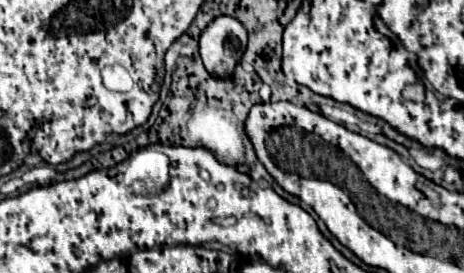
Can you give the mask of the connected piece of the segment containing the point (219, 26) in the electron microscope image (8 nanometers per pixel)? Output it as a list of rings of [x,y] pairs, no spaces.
[[[235,17],[215,19],[199,39],[199,53],[205,69],[219,79],[233,75],[235,65],[247,49],[247,31]]]

